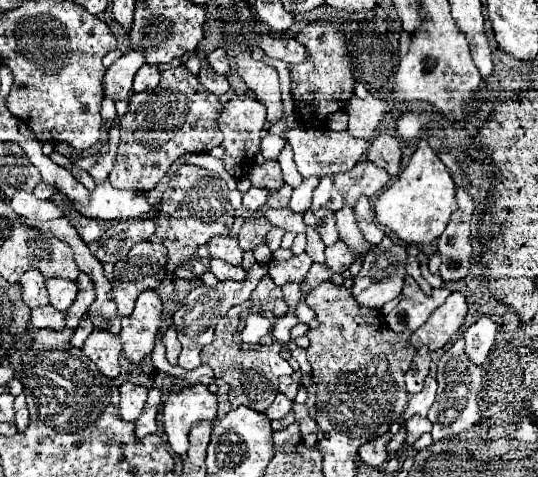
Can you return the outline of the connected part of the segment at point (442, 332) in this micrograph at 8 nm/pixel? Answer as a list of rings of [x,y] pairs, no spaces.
[[[452,292],[446,298],[446,302],[432,312],[428,322],[412,332],[410,344],[414,348],[426,346],[428,350],[438,350],[464,324],[464,318],[466,318],[466,298],[462,292]]]

